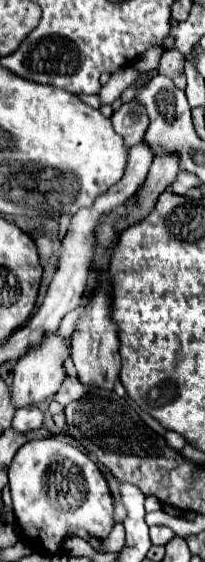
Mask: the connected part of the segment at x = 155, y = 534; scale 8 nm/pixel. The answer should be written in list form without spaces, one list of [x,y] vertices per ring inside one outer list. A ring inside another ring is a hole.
[[[150,527],[150,539],[152,545],[166,545],[176,533],[168,527]]]

